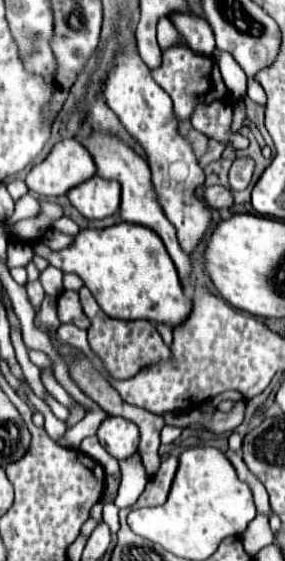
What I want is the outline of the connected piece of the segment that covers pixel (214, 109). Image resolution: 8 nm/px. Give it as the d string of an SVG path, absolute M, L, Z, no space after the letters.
M216 101L216 103L202 105L192 117L192 127L214 141L234 147L236 151L248 147L248 139L244 135L232 133L230 101Z

